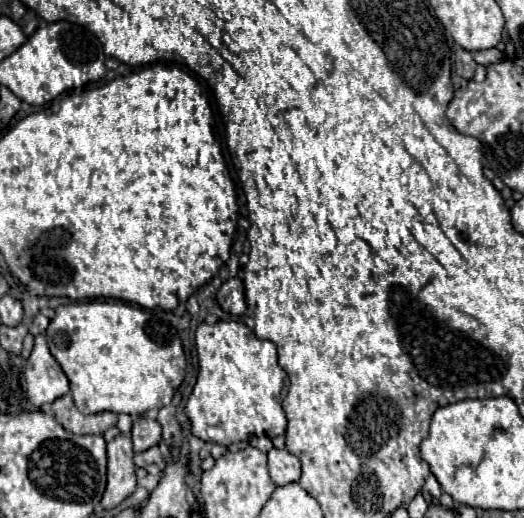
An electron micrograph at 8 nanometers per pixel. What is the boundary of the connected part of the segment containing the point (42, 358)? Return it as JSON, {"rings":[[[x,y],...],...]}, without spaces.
{"rings":[[[45,336],[35,338],[33,352],[25,364],[27,398],[35,408],[51,404],[69,392],[69,380],[57,360],[51,356]]]}

